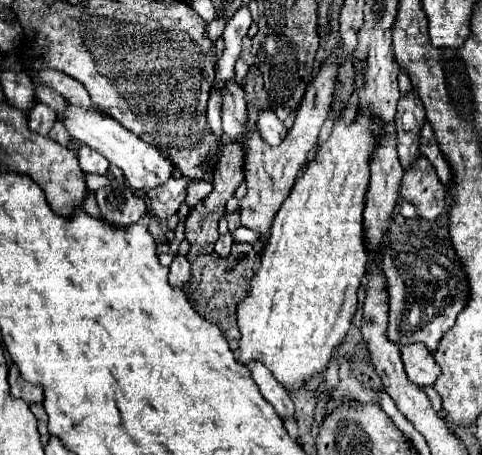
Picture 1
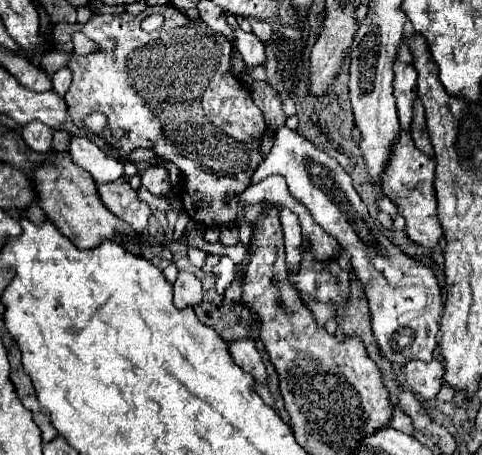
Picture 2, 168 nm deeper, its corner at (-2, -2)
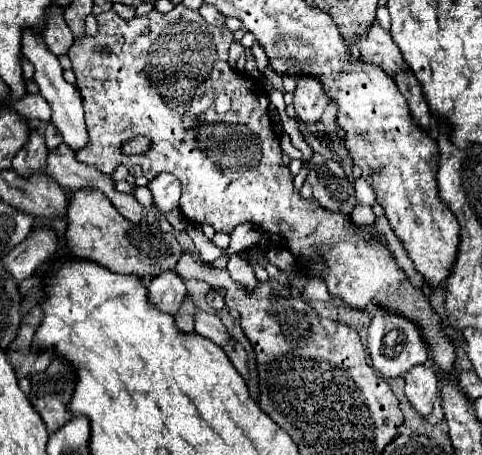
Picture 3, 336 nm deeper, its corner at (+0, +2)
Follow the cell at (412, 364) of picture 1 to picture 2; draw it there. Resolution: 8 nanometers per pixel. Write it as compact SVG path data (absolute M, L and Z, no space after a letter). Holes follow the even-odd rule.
M411 359L405 363L405 381L421 399L435 399L441 389L443 367L437 359L425 363L421 359Z

